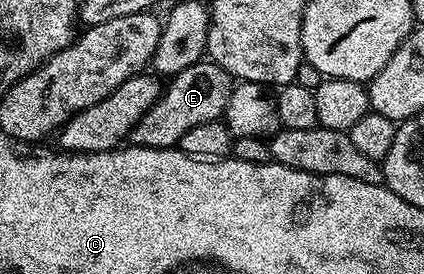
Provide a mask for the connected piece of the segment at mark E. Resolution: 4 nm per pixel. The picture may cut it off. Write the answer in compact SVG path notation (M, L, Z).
M199 62L188 66L188 70L180 70L169 77L168 83L162 91L162 96L136 122L131 130L129 139L139 148L172 148L177 146L180 138L192 126L200 126L203 122L222 120L226 115L228 98L232 94L235 81L216 63Z

